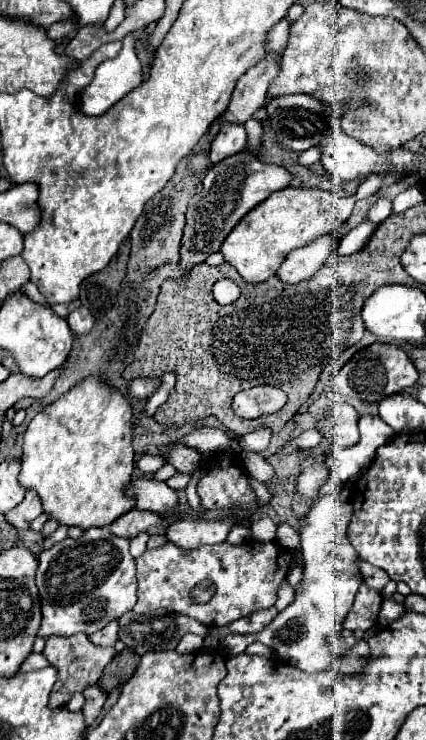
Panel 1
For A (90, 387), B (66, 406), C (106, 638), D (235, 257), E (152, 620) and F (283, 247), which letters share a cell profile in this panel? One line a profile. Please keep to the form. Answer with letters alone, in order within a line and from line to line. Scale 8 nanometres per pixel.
A B
C
D F
E

